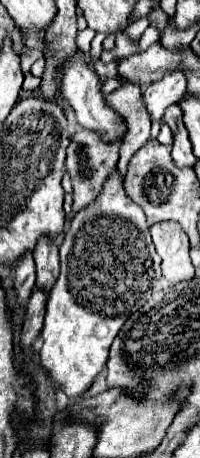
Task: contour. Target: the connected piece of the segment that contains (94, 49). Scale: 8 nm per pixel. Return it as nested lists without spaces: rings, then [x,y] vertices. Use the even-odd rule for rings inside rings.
[[[96,33],[94,39],[91,43],[91,50],[90,50],[90,58],[91,64],[94,64],[99,58],[103,51],[103,41],[106,38],[104,33]]]

